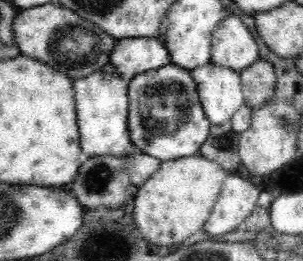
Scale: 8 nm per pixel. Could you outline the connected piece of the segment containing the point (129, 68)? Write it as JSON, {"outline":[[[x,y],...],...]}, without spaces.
{"outline":[[[158,36],[120,39],[112,49],[112,65],[116,75],[130,81],[136,74],[170,64],[170,52]]]}

